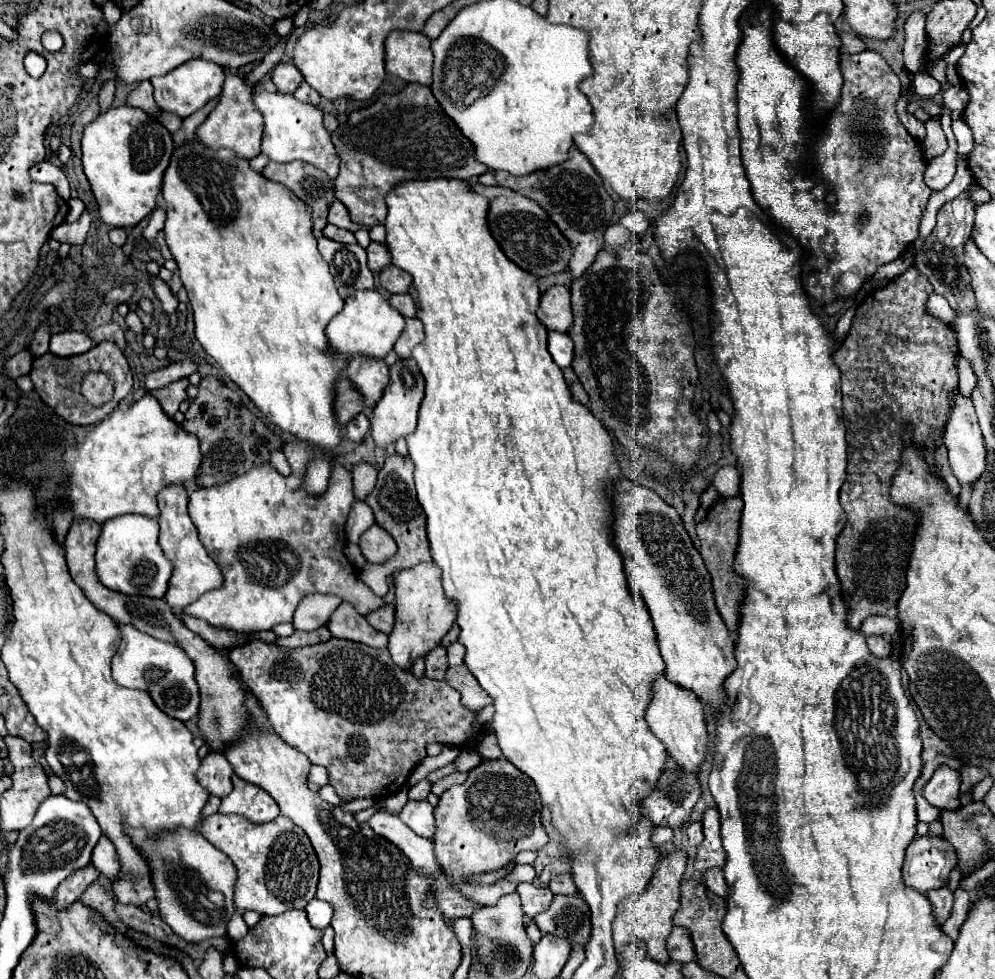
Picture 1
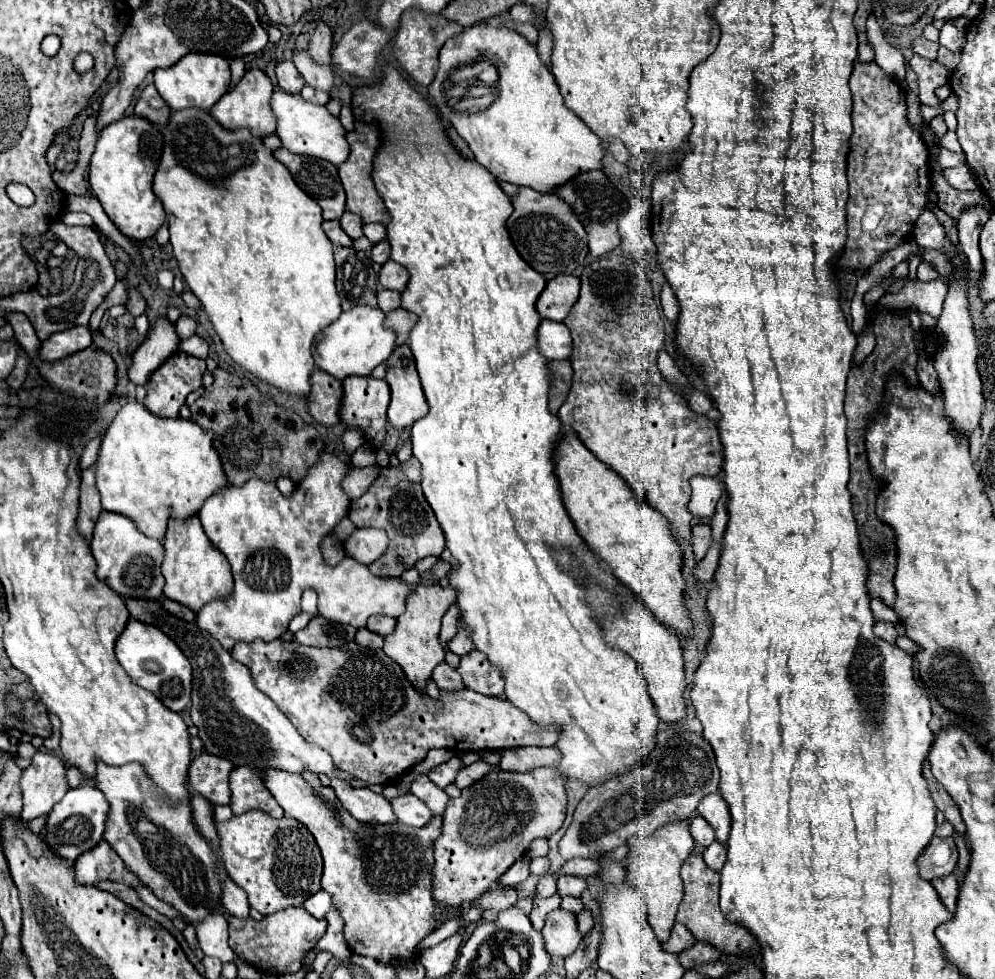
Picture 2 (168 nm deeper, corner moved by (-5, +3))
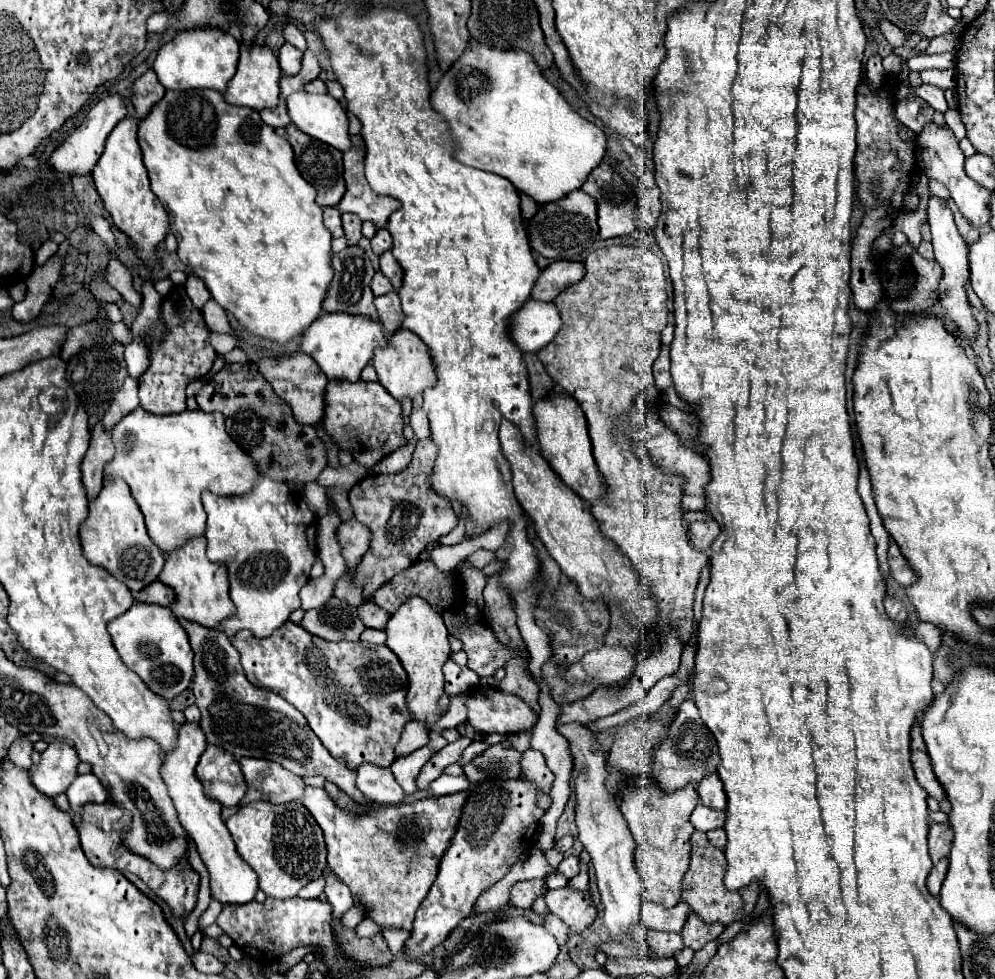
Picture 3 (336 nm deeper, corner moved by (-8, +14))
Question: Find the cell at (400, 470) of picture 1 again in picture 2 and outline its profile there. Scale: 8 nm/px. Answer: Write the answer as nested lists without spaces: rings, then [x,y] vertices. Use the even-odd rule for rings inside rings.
[[[411,458],[397,468],[381,468],[381,474],[371,488],[361,498],[351,500],[349,518],[357,528],[381,528],[389,536],[385,554],[369,564],[369,570],[377,576],[401,576],[417,560],[441,556],[445,548],[443,530],[421,490],[421,464],[417,458]]]

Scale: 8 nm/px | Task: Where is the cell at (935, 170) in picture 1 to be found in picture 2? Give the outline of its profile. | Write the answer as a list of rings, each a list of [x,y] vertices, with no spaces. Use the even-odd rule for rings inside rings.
[[[965,164],[957,166],[957,168],[947,168],[943,174],[949,180],[949,184],[957,190],[977,190],[979,188],[975,172]]]

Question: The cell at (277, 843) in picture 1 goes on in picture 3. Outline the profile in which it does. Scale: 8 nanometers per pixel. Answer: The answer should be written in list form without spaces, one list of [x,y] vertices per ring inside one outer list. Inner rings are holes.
[[[252,801],[238,807],[238,811],[226,819],[226,827],[232,833],[238,855],[258,873],[260,889],[272,899],[296,897],[298,891],[312,879],[318,879],[326,867],[322,829],[298,801],[282,805]]]

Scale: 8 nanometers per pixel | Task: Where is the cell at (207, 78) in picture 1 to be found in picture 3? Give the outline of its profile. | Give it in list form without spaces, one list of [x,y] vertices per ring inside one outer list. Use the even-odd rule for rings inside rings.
[[[196,29],[178,33],[170,43],[162,45],[154,59],[154,71],[166,89],[214,89],[224,93],[228,81],[236,73],[240,43],[220,29]]]

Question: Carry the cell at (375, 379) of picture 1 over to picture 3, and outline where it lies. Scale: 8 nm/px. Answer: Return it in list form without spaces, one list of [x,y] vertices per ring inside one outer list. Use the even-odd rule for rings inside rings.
[[[332,379],[326,385],[326,415],[324,427],[332,435],[332,439],[342,447],[350,449],[354,459],[364,467],[374,467],[388,453],[406,445],[402,435],[404,419],[400,403],[382,387],[380,381],[366,383],[358,381],[340,381]]]

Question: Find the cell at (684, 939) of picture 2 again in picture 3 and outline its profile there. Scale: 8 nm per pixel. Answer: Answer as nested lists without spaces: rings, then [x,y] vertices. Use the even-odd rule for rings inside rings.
[[[642,901],[642,921],[648,929],[658,929],[658,931],[672,931],[672,933],[680,933],[684,923],[688,921],[688,905],[684,905],[684,901],[680,901],[676,907],[672,909],[664,909],[656,903],[650,901]]]

